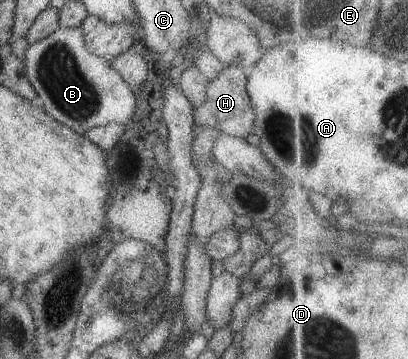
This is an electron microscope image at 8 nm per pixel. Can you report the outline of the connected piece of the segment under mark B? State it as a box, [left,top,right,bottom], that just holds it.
[22,26,136,135]

